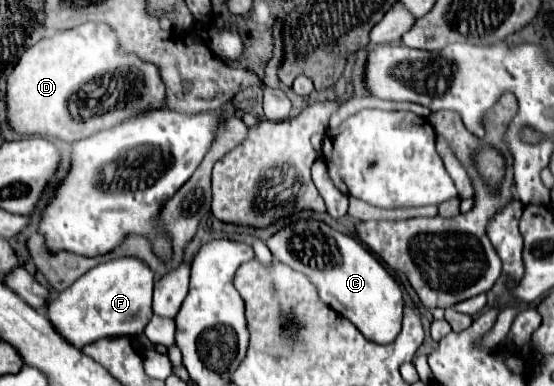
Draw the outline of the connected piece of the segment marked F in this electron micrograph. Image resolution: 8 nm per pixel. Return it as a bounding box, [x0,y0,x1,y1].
[47,256,153,348]

